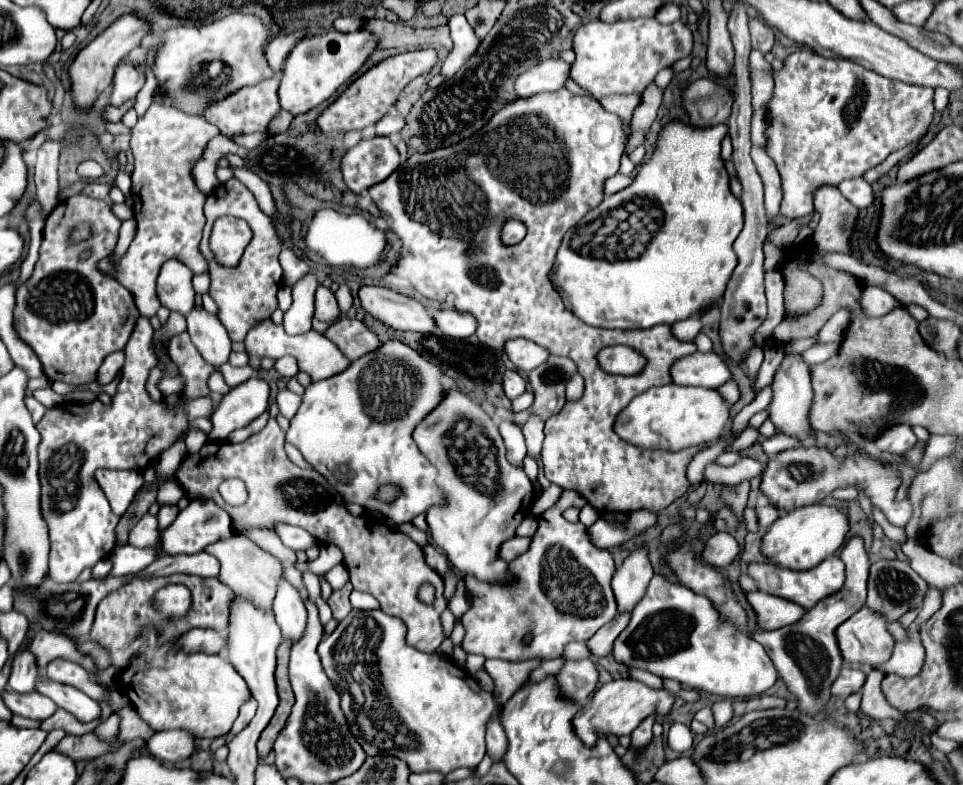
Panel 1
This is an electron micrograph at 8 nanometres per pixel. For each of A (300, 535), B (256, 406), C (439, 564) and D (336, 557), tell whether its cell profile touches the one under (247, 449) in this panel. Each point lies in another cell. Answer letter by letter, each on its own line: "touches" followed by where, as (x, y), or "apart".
A: touches (298, 527)
B: touches (217, 441)
C: touches (429, 565)
D: touches (336, 546)

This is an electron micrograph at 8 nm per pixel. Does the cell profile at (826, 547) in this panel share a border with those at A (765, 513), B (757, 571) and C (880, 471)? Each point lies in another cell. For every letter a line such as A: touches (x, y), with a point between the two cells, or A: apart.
A: touches (774, 522)
B: touches (800, 570)
C: touches (802, 506)

